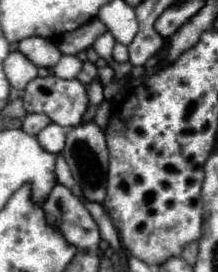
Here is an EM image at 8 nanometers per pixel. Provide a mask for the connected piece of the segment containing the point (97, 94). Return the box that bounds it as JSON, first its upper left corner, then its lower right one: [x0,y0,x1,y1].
[87,78,103,108]

